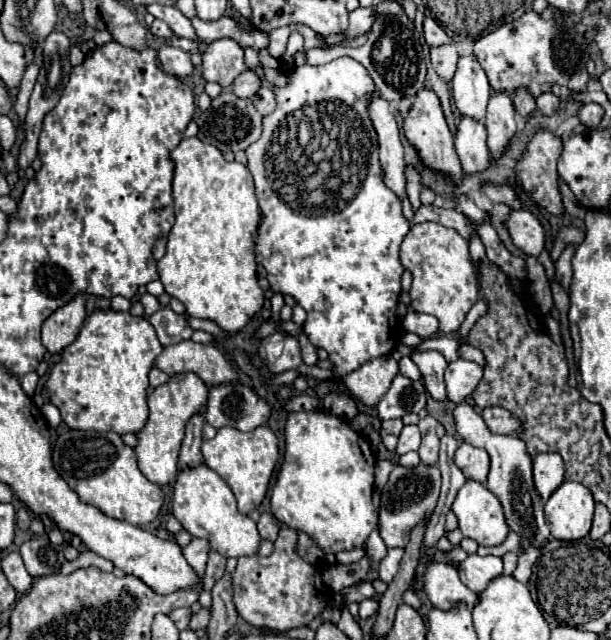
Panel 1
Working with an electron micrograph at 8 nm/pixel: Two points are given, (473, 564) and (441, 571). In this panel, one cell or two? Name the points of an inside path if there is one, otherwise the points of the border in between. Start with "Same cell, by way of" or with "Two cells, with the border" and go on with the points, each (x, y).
Two cells, with the border (456, 565), (461, 582), (478, 595)

